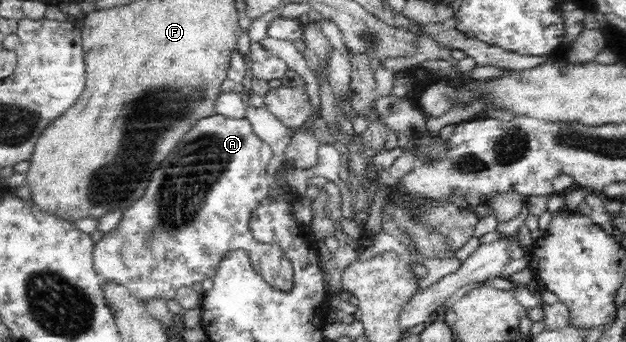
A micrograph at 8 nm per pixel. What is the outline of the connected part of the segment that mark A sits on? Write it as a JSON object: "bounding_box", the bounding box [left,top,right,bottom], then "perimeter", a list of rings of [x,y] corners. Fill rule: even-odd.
{"bounding_box":[93,113,273,304],"perimeter":[[[215,113],[204,119],[199,119],[192,129],[183,135],[180,143],[174,147],[174,151],[162,161],[162,165],[152,173],[150,185],[148,185],[148,189],[145,189],[144,195],[141,195],[140,199],[137,199],[130,207],[123,209],[122,218],[117,227],[102,235],[100,241],[93,247],[93,269],[104,283],[126,287],[130,295],[146,304],[152,299],[160,299],[164,302],[172,300],[180,287],[191,287],[196,283],[202,283],[206,279],[208,271],[212,270],[214,266],[218,266],[229,252],[245,250],[254,253],[256,251],[254,247],[258,247],[260,242],[252,235],[251,216],[260,207],[260,203],[266,201],[272,193],[273,181],[266,173],[266,167],[272,157],[270,145],[253,134],[252,126],[246,118],[228,119]]]}

